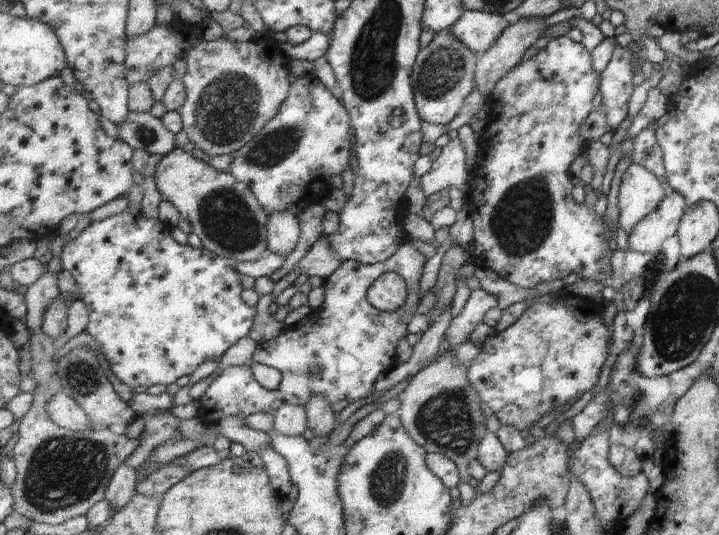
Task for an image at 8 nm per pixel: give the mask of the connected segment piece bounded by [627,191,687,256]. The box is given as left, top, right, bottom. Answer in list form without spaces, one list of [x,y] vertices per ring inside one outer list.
[[[671,192],[631,228],[627,234],[629,250],[659,256],[663,241],[676,234],[678,223],[686,212],[686,200],[680,192]]]

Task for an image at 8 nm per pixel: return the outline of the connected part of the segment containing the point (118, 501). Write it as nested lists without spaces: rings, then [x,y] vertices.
[[[123,463],[113,475],[104,499],[115,506],[116,513],[123,510],[137,493],[137,471]]]

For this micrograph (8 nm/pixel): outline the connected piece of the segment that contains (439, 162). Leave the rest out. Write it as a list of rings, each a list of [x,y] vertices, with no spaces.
[[[459,138],[453,139],[442,148],[429,174],[419,180],[419,188],[427,199],[437,192],[457,188],[460,191],[467,189],[467,150]]]

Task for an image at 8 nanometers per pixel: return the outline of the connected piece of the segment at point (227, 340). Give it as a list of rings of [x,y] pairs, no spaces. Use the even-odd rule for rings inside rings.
[[[142,210],[138,214],[125,211],[117,214],[117,216],[107,218],[107,220],[90,223],[86,229],[79,233],[76,239],[66,244],[60,255],[62,268],[68,270],[74,277],[78,285],[76,293],[82,296],[82,300],[89,312],[89,322],[85,332],[99,343],[104,356],[109,362],[110,369],[117,378],[135,391],[155,384],[176,383],[180,378],[193,374],[203,362],[208,360],[218,362],[220,356],[223,356],[231,346],[235,346],[242,338],[250,336],[255,316],[257,316],[257,307],[251,308],[241,298],[241,292],[243,292],[245,286],[243,286],[243,280],[239,278],[239,272],[233,264],[229,260],[213,254],[207,248],[196,249],[189,244],[179,244],[171,234],[172,228],[167,221],[147,218]]]

